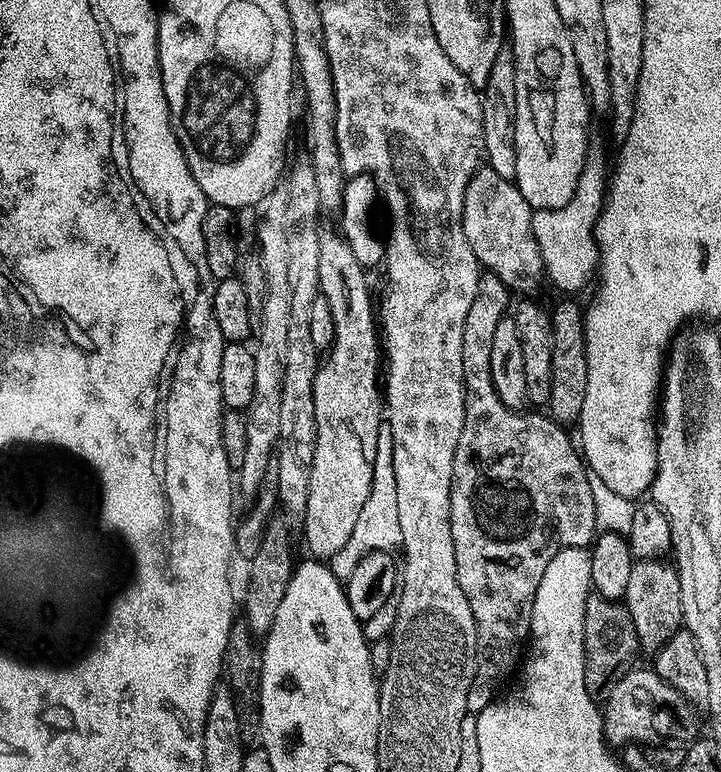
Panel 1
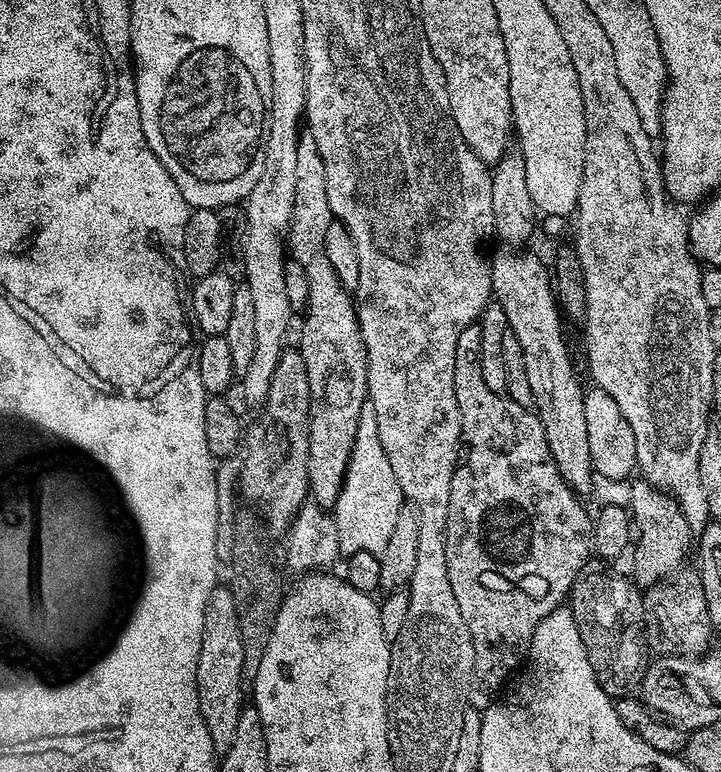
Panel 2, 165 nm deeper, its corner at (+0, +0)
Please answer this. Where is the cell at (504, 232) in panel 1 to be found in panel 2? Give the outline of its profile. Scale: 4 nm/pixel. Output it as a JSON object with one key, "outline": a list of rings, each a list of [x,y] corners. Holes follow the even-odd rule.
{"outline":[[[500,252],[490,260],[492,269],[492,295],[495,303],[506,310],[508,330],[518,338],[522,345],[522,358],[526,358],[526,378],[530,381],[530,390],[534,390],[534,409],[539,416],[542,426],[546,430],[546,442],[562,478],[573,492],[585,494],[592,488],[594,469],[590,458],[590,437],[586,430],[586,406],[584,405],[585,389],[580,388],[580,380],[576,377],[576,370],[572,366],[572,358],[568,354],[568,340],[564,337],[562,311],[556,297],[554,281],[549,269],[540,265],[536,256],[523,256],[520,252]]]}

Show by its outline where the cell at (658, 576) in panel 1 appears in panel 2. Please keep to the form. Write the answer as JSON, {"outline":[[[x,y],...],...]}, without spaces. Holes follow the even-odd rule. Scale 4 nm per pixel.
{"outline":[[[637,479],[629,494],[627,503],[630,505],[632,522],[638,526],[641,537],[634,543],[632,556],[632,572],[630,576],[637,585],[651,586],[676,575],[685,567],[684,555],[689,555],[688,543],[693,543],[694,533],[686,522],[686,514],[682,514],[680,503],[672,496],[649,484],[647,480]]]}

